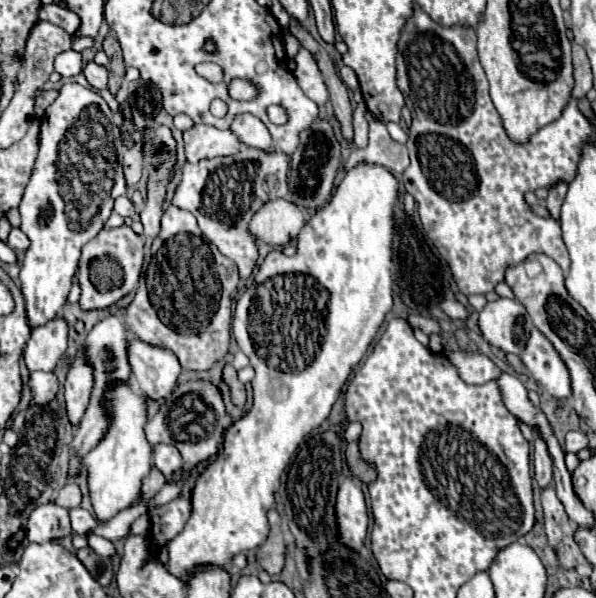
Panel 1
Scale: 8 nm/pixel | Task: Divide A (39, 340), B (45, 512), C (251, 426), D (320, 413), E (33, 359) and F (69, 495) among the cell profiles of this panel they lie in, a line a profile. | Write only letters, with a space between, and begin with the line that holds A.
A E
B
C D
F

